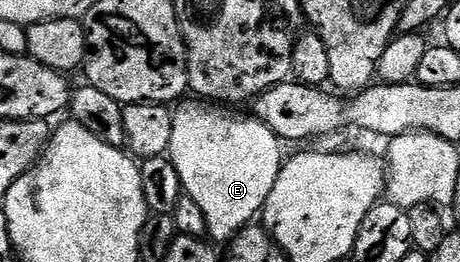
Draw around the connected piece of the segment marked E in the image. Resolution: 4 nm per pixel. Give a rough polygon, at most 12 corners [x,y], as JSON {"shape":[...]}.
{"shape":[[209,101],[173,111],[167,155],[225,245],[264,212],[283,143]]}

